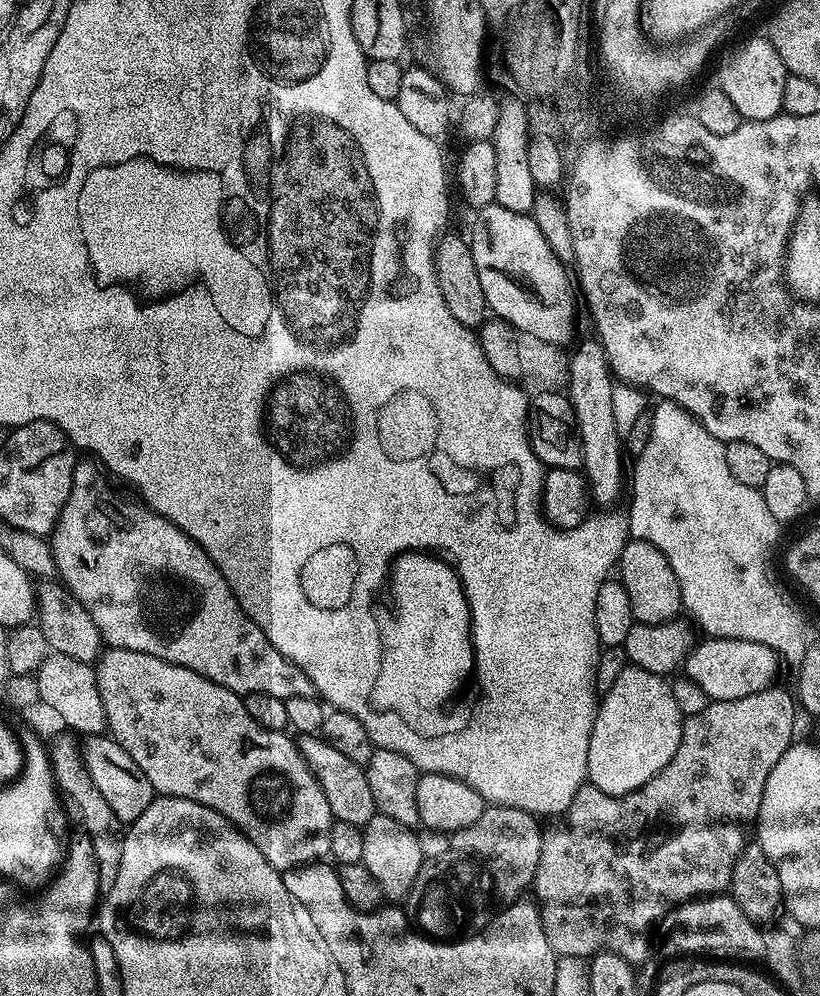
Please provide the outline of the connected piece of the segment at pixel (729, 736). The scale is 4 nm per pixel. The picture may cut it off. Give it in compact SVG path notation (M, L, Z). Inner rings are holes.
M773 686L758 694L750 694L746 698L709 702L706 710L702 710L702 714L694 714L685 719L682 742L678 742L678 750L674 754L674 758L670 758L667 766L658 770L658 774L654 774L654 778L650 778L650 782L646 782L638 790L628 792L624 796L611 796L590 783L585 783L583 788L578 789L563 817L564 825L561 828L547 829L544 832L542 854L538 858L538 870L534 881L534 892L536 888L534 900L540 909L542 926L546 930L546 942L550 942L557 957L591 958L597 956L599 952L613 952L621 956L627 964L639 966L647 958L648 951L652 948L652 940L648 937L652 932L652 927L655 924L659 925L673 908L687 904L690 900L723 893L731 885L732 871L735 870L736 860L739 859L750 840L748 827L751 829L757 823L767 776L774 769L775 763L786 754L788 748L794 743L792 731L796 728L798 704L793 693L789 689L788 692L784 688Z

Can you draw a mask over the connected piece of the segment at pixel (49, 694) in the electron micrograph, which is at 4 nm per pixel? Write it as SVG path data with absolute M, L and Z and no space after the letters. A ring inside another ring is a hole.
M52 652L40 663L40 669L35 672L34 677L38 684L39 703L50 711L57 712L73 728L69 728L73 733L100 734L105 731L102 694L98 694L96 669L91 663Z

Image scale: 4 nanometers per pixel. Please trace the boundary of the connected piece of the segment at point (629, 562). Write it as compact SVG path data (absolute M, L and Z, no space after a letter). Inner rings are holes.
M629 539L618 565L618 579L630 598L632 619L638 624L661 624L681 615L682 601L678 578L662 550L650 542Z

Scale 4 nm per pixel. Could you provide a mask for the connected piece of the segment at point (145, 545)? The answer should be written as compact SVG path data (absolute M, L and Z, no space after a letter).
M148 507L148 514L156 513L156 518L146 518L146 526L144 526L144 536L142 536L142 522L138 524L138 532L140 536L134 538L130 536L130 540L134 542L134 546L120 550L118 556L114 556L108 550L114 548L96 548L90 546L88 538L82 538L82 532L86 534L84 528L76 526L70 522L70 516L66 510L66 514L60 514L56 520L50 533L50 547L52 549L52 561L56 564L56 571L59 579L62 581L64 588L72 593L74 599L81 603L93 619L94 626L100 631L101 641L110 648L125 648L126 650L138 650L142 654L154 654L154 658L162 658L171 664L178 666L186 666L190 670L194 670L198 674L202 674L206 678L210 678L210 682L218 682L218 686L226 686L226 690L247 694L250 692L261 692L262 694L274 695L278 699L289 700L291 696L316 696L316 687L310 682L310 678L306 678L306 674L302 674L302 670L296 664L291 664L277 648L272 645L270 638L266 638L266 634L262 634L262 630L250 619L246 613L240 609L238 598L234 598L234 594L230 590L230 586L226 582L226 578L218 570L218 566L206 554L206 550L202 550L202 546L198 546L198 542L194 542L186 535L178 526L174 526L174 522L170 522L162 514L158 514L153 508Z

